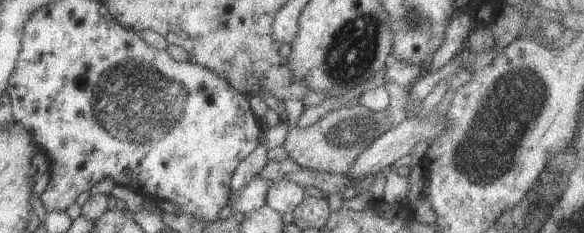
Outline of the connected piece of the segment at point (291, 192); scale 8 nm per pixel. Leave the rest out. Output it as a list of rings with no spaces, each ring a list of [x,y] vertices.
[[[287,180],[271,181],[266,206],[281,215],[293,213],[307,196],[306,189],[302,185]]]

